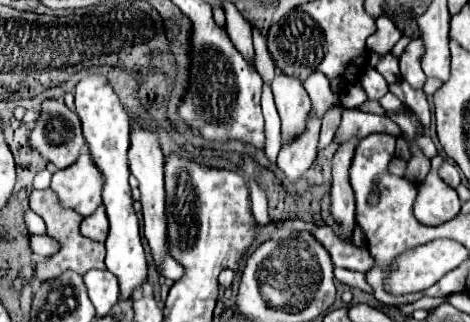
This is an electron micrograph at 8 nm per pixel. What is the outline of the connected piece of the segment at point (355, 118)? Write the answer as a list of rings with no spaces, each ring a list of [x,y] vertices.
[[[343,108],[343,114],[341,114],[341,126],[337,128],[337,134],[335,134],[335,144],[345,144],[347,140],[351,138],[365,138],[373,132],[387,132],[391,136],[399,136],[401,130],[399,126],[387,118],[387,116],[377,116],[377,114],[369,114],[369,112],[361,112],[361,110],[349,110],[349,108]]]

